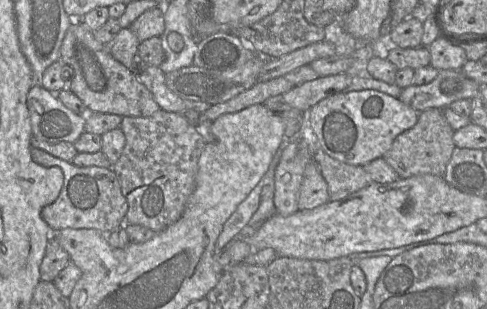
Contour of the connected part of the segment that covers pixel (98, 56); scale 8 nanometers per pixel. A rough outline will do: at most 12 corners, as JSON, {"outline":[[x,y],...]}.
{"outline":[[73,19],[60,60],[93,112],[161,109],[136,72]]}

